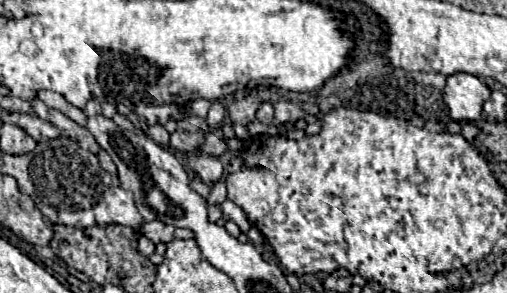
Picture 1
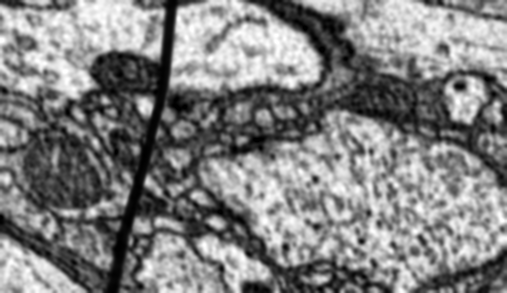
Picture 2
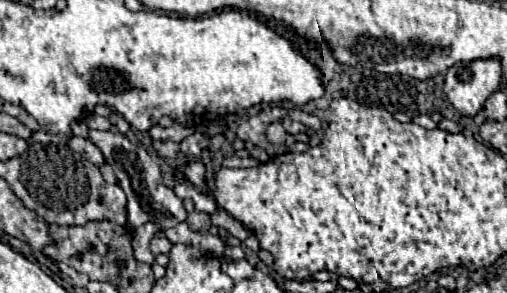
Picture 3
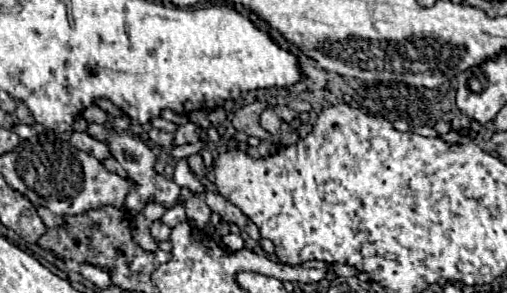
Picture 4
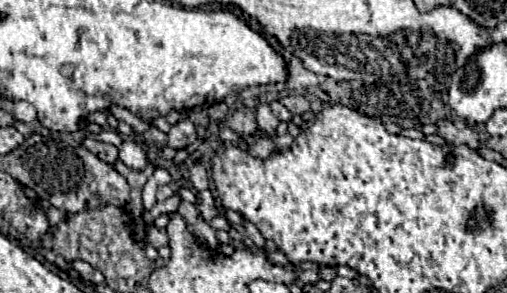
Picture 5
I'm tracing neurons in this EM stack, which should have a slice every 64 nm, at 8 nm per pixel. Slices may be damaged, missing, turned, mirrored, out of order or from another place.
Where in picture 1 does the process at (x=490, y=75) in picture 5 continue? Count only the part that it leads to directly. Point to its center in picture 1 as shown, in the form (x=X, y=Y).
(x=464, y=93)

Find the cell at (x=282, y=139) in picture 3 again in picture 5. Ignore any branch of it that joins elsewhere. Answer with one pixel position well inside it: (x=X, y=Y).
(x=266, y=120)

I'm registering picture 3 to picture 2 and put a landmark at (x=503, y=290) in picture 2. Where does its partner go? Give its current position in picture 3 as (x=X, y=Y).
(x=503, y=279)

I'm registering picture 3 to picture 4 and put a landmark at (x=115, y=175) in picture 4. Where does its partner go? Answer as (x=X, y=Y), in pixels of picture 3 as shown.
(x=117, y=187)

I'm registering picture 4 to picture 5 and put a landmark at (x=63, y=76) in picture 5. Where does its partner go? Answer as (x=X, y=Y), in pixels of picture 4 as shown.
(x=57, y=73)

